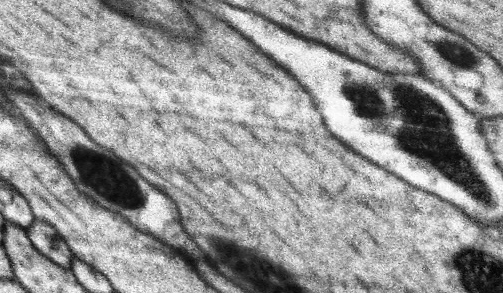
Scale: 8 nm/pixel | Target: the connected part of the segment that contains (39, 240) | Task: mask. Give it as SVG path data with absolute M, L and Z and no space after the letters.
M35 219L26 228L26 231L29 233L31 243L43 255L54 260L61 267L70 269L71 261L73 261L75 255L49 223L45 223L43 219Z

